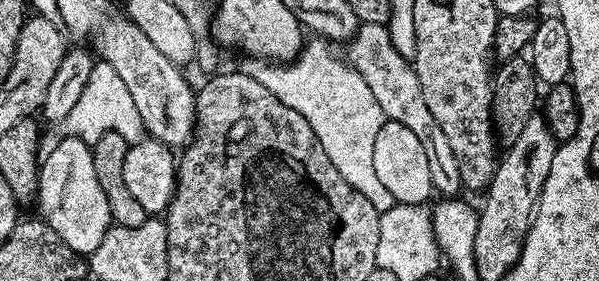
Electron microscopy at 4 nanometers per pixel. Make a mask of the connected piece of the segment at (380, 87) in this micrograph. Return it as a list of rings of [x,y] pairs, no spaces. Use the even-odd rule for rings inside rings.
[[[359,24],[358,32],[345,42],[345,60],[368,83],[376,103],[380,103],[380,111],[383,118],[396,123],[404,123],[408,131],[416,134],[416,139],[424,143],[428,151],[428,171],[430,172],[430,184],[435,190],[442,192],[446,199],[453,198],[457,189],[463,188],[460,179],[460,167],[456,167],[456,155],[452,155],[452,147],[448,147],[448,139],[444,139],[444,131],[440,131],[440,123],[428,111],[428,103],[424,103],[424,91],[420,91],[420,79],[416,79],[416,71],[411,62],[392,47],[390,32],[385,25]]]

